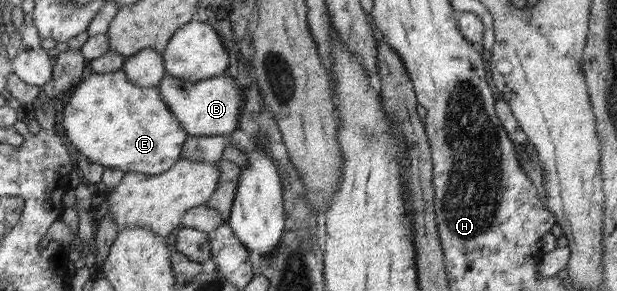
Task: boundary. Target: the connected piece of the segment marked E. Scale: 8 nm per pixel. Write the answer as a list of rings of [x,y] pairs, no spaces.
[[[123,69],[105,74],[88,72],[64,97],[65,107],[61,113],[63,115],[61,127],[65,128],[65,136],[69,136],[68,140],[72,143],[73,149],[84,155],[91,163],[104,168],[120,169],[126,174],[164,174],[180,161],[183,145],[189,135],[163,99],[164,93],[161,93],[159,87],[137,87],[125,76]]]

